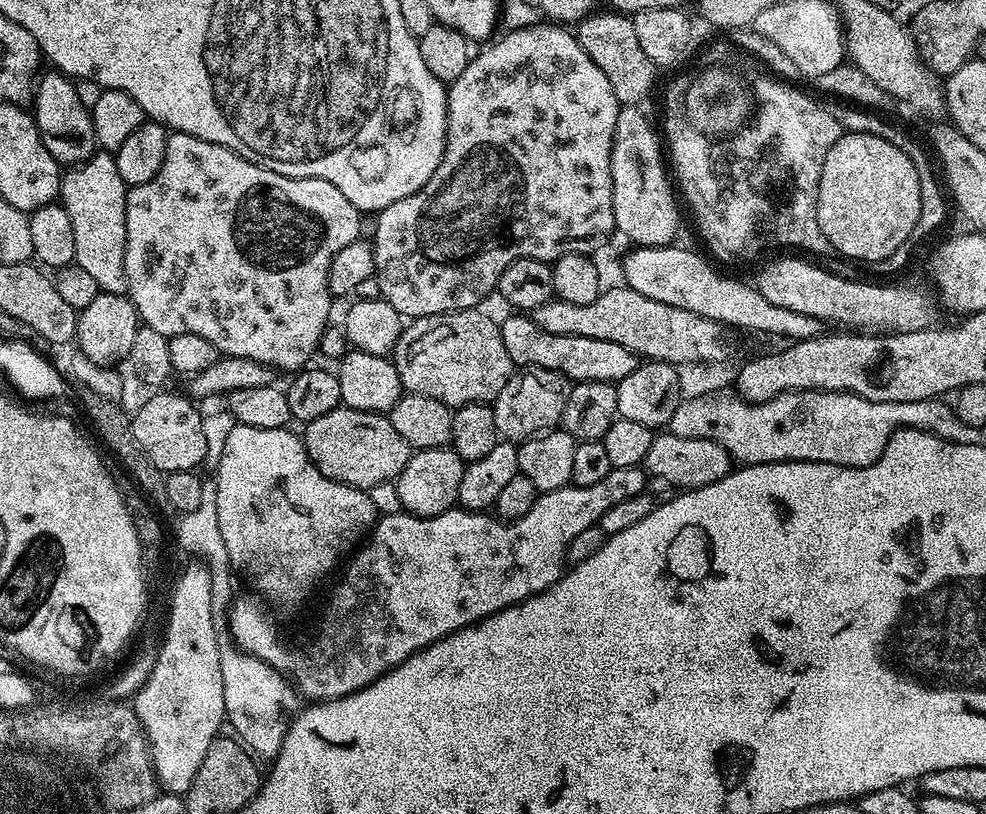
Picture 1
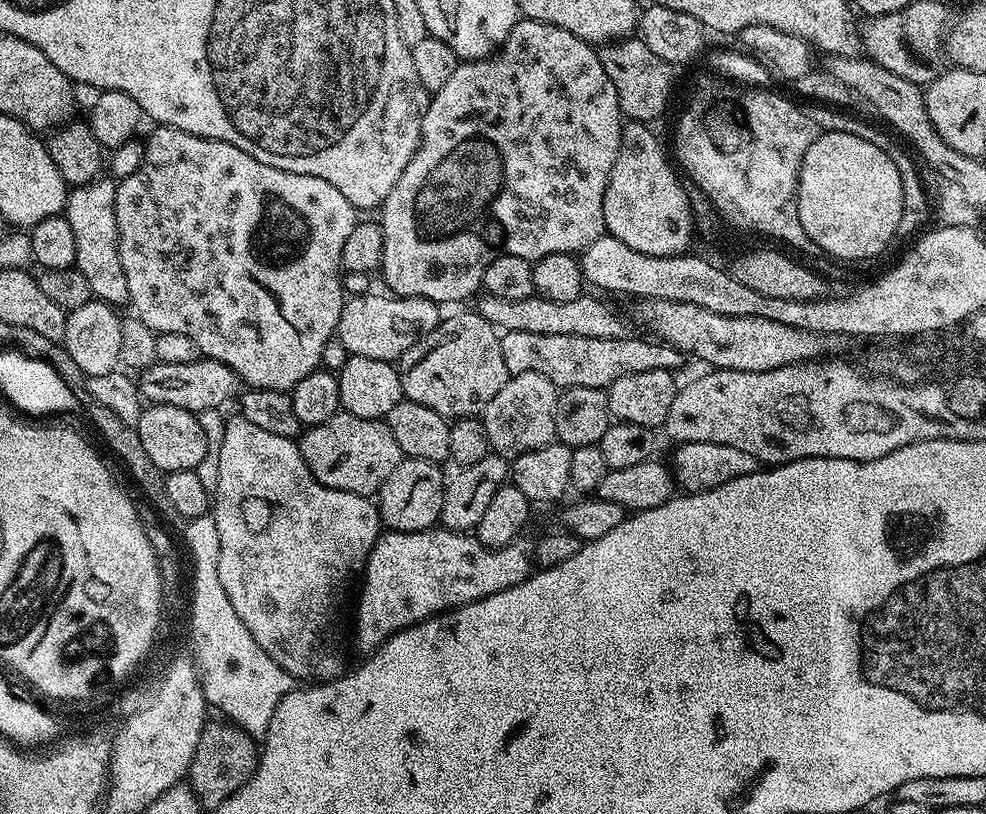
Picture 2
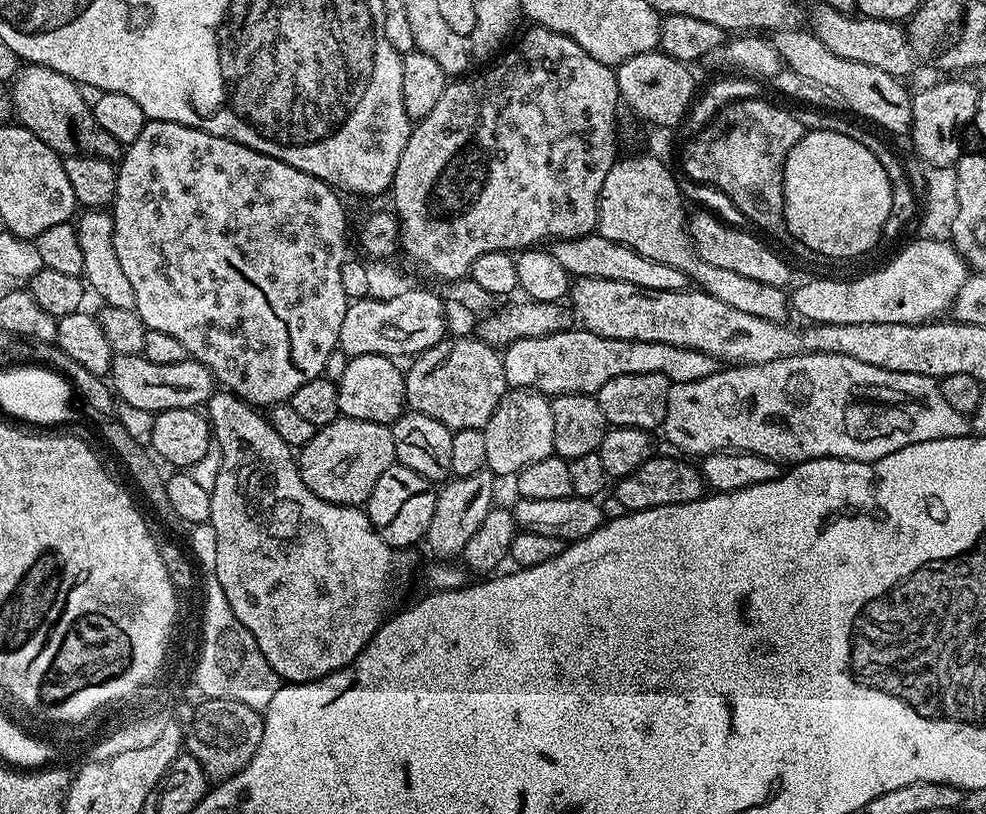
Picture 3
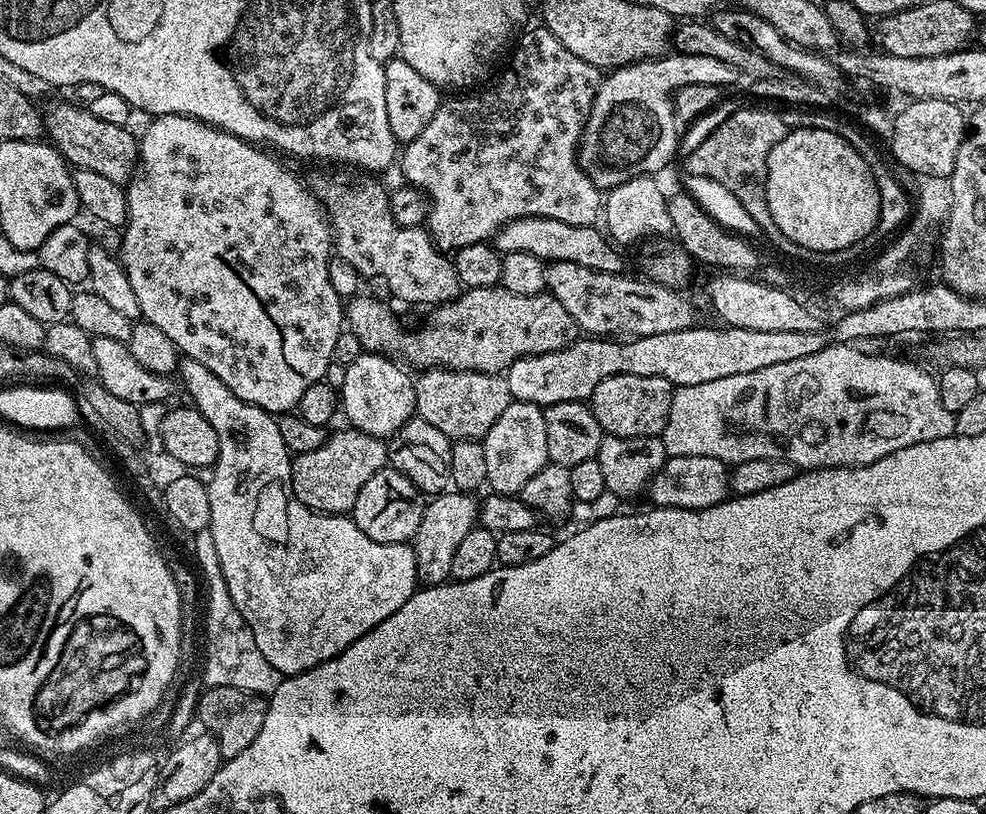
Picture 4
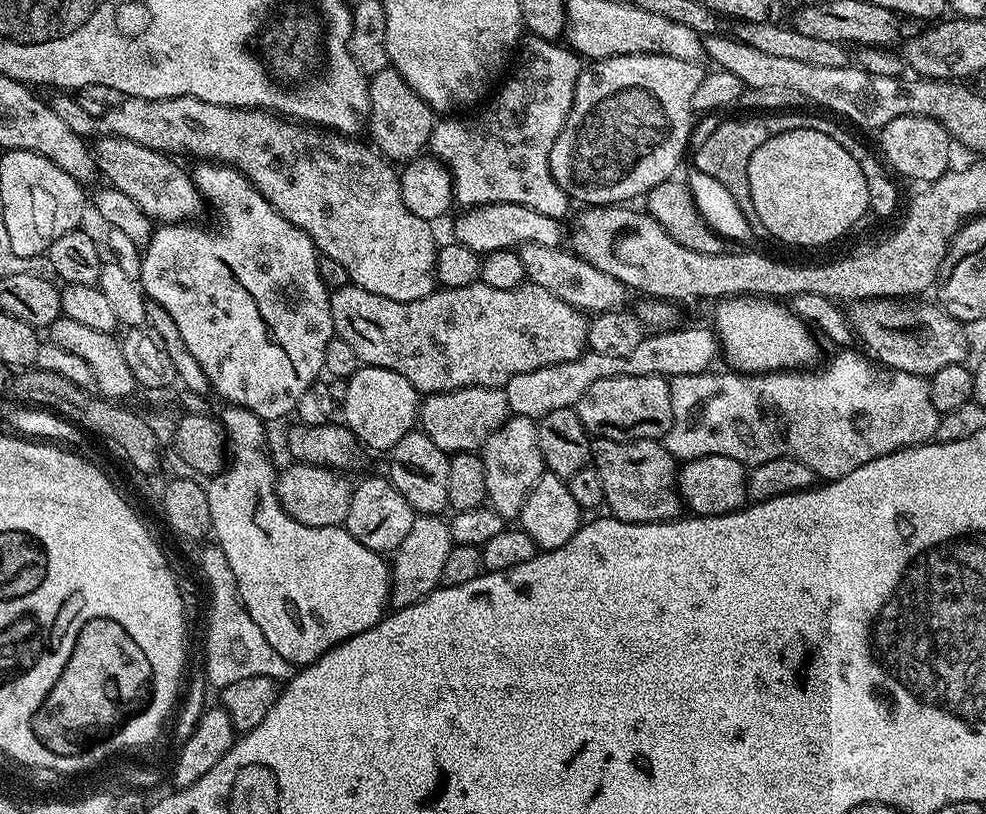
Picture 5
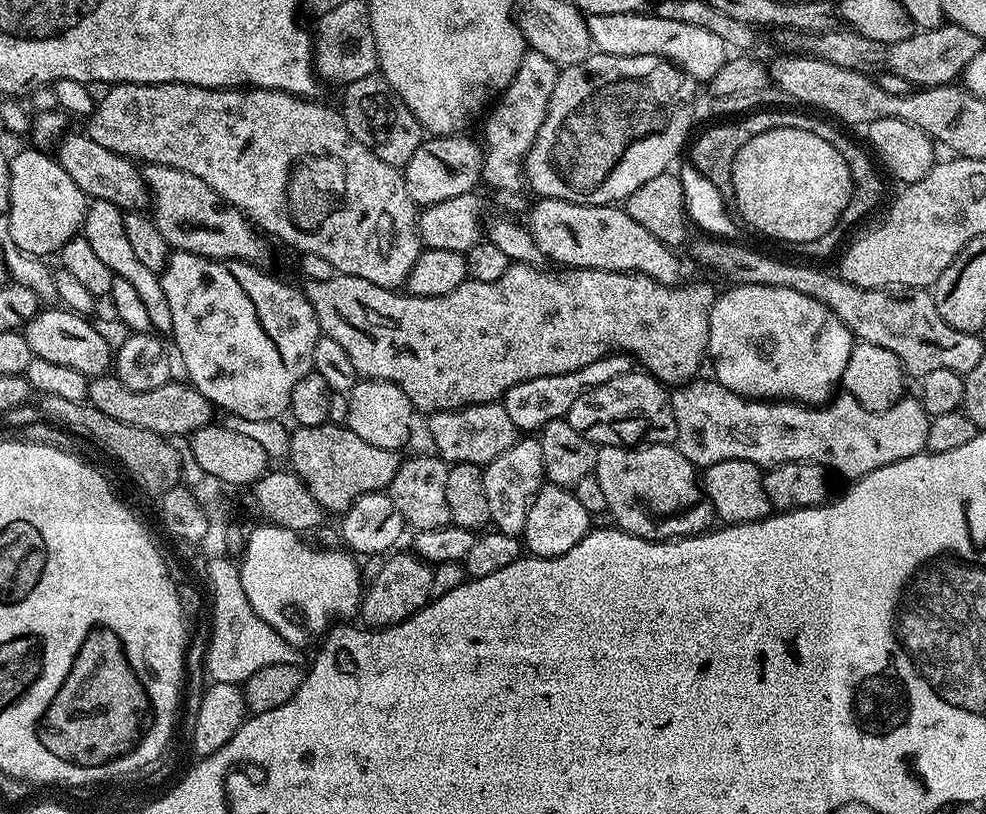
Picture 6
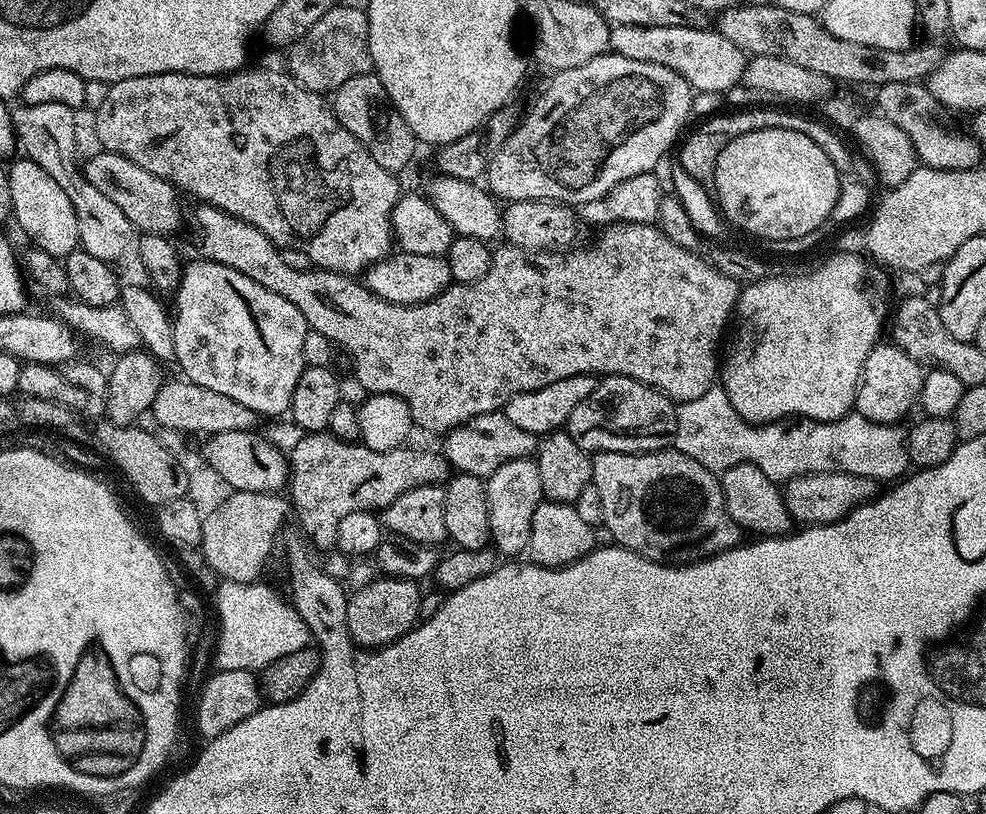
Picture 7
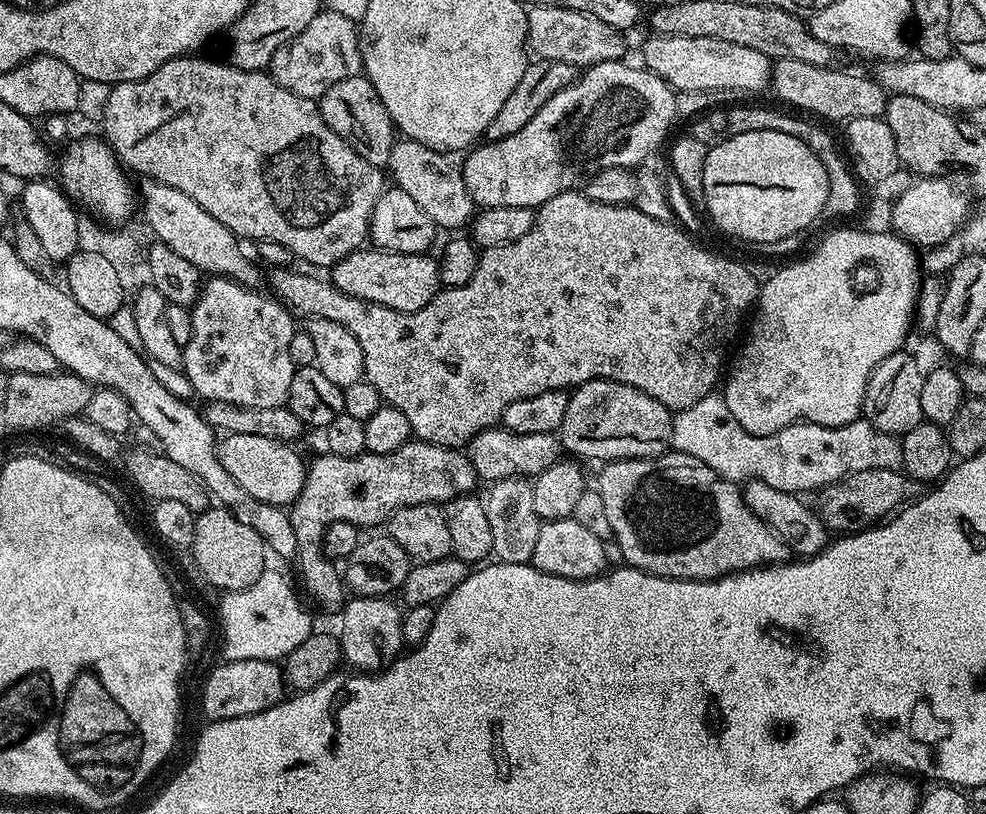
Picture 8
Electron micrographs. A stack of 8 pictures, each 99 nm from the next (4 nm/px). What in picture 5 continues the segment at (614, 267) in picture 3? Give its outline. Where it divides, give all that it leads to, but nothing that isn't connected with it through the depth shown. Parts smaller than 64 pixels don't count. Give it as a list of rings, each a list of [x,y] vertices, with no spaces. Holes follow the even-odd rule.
[[[514,202],[484,204],[480,208],[469,208],[459,214],[461,216],[456,220],[455,243],[466,246],[477,254],[507,248],[516,250],[522,244],[558,248],[566,236],[566,228],[561,221],[550,218],[550,214],[538,214],[538,210],[530,206],[518,206]]]

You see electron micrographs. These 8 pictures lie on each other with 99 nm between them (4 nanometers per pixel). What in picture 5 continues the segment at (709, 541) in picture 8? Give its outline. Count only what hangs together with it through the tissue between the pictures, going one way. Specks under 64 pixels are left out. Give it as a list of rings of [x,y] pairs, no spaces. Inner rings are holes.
[[[597,439],[592,459],[598,474],[602,474],[604,504],[615,519],[656,524],[660,520],[675,520],[681,515],[682,497],[676,491],[678,464],[660,440]]]

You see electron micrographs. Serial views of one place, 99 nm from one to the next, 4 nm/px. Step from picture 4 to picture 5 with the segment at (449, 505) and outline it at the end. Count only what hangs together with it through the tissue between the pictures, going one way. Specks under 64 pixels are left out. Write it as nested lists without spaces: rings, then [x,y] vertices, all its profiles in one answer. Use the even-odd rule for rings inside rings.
[[[417,515],[410,526],[410,534],[402,538],[390,560],[390,604],[393,609],[405,608],[426,598],[435,588],[441,587],[442,569],[446,567],[446,558],[452,549],[452,529],[443,515]]]

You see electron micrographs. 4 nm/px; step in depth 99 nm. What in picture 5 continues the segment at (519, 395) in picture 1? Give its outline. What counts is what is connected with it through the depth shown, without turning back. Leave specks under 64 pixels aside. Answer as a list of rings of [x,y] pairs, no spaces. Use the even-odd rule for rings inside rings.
[[[509,415],[504,425],[490,438],[486,438],[482,449],[482,459],[486,470],[487,503],[498,514],[502,514],[505,521],[517,519],[538,478],[546,471],[542,450],[538,446],[537,421],[525,416]]]

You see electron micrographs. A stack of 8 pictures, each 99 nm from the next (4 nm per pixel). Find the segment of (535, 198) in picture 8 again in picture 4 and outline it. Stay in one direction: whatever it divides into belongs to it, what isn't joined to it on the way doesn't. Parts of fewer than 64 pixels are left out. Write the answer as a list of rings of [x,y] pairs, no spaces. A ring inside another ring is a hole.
[[[665,54],[655,60],[638,60],[635,64],[611,69],[596,88],[592,109],[587,122],[584,123],[584,133],[580,135],[580,169],[592,179],[594,186],[601,190],[622,186],[622,182],[630,182],[630,178],[635,176],[660,174],[656,172],[662,171],[671,162],[672,155],[676,152],[676,143],[680,140],[680,132],[676,129],[676,91],[682,86],[695,84],[727,86],[736,79],[737,70],[730,66],[730,62],[722,62],[719,58],[710,58],[702,54]]]

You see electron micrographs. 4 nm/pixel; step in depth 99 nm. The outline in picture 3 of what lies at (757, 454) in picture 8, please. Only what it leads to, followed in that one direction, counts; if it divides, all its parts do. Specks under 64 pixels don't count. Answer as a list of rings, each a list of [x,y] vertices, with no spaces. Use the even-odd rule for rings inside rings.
[[[811,352],[790,358],[780,358],[774,362],[762,364],[742,364],[739,366],[724,366],[714,374],[702,378],[698,382],[682,382],[672,384],[668,390],[666,402],[666,418],[662,425],[662,433],[677,448],[675,451],[689,452],[692,458],[703,458],[712,452],[749,452],[758,454],[762,458],[770,458],[781,466],[795,466],[804,464],[807,460],[818,458],[838,458],[839,460],[857,460],[858,462],[872,463],[873,460],[886,458],[886,454],[894,454],[894,450],[902,450],[906,446],[914,446],[918,442],[930,442],[942,438],[958,438],[967,436],[970,432],[969,417],[958,414],[942,398],[939,383],[931,376],[922,374],[906,374],[894,370],[882,370],[878,366],[870,366],[866,362],[858,362],[858,358],[846,358],[846,354],[826,354],[825,352]]]

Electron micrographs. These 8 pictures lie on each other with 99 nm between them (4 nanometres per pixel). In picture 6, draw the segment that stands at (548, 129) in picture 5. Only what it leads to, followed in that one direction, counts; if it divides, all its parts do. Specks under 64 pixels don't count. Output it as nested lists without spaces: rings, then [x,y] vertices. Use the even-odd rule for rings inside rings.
[[[531,50],[525,51],[522,66],[518,66],[518,74],[514,74],[510,86],[506,86],[506,90],[500,93],[487,113],[489,116],[488,121],[484,124],[484,140],[482,139],[484,150],[482,180],[485,185],[488,183],[492,188],[501,188],[504,192],[512,192],[519,184],[525,183],[524,159],[528,156],[530,146],[534,146],[534,138],[538,138],[538,130],[542,130],[542,122],[546,118],[550,106],[550,94],[554,94],[554,86],[558,82],[560,74],[561,69],[545,55]]]

